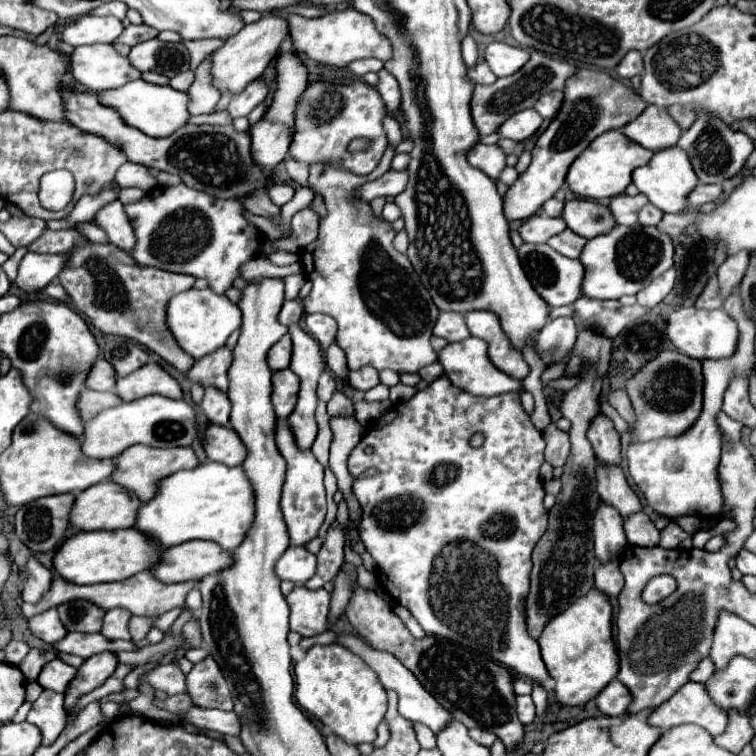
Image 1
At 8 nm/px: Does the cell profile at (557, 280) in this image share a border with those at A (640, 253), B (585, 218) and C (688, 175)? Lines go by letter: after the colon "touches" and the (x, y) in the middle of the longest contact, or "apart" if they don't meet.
A: touches (583, 275)
B: apart
C: apart

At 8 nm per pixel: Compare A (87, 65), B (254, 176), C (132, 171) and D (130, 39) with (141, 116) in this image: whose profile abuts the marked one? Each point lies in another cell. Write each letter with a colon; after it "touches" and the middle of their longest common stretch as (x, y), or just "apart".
A: touches (120, 86)
B: touches (137, 127)
C: apart
D: apart

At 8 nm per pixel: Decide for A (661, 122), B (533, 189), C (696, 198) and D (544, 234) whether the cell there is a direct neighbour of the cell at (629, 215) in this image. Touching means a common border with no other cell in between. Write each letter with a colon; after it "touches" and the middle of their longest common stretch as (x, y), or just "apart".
A: apart
B: apart
C: apart
D: apart

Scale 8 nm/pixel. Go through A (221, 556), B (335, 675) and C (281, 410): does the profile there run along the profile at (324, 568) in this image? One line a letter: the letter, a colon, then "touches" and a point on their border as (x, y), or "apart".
A: apart
B: apart
C: apart

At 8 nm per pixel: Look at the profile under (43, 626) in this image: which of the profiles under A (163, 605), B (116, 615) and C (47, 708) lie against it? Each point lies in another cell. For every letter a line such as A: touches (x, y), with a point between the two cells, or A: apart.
A: touches (42, 611)
B: apart
C: apart

